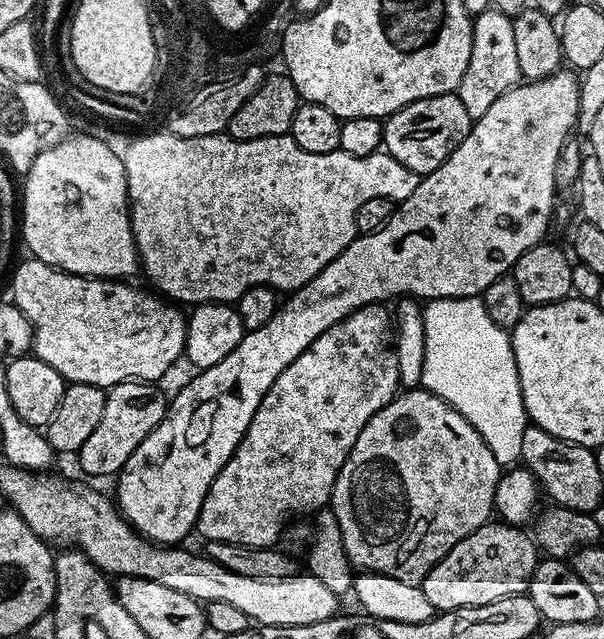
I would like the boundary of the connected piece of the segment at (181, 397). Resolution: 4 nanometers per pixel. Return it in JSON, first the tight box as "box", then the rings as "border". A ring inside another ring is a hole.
{"box":[117,70,579,545],"border":[[[571,70],[554,72],[552,76],[544,80],[520,82],[505,94],[501,94],[501,98],[497,98],[497,102],[493,102],[493,106],[489,106],[489,110],[485,110],[485,114],[478,116],[472,123],[468,136],[449,154],[449,158],[445,158],[445,162],[441,162],[441,166],[437,166],[437,170],[422,177],[417,190],[413,190],[413,194],[409,194],[409,198],[398,201],[397,207],[392,211],[389,219],[376,232],[356,235],[355,241],[349,246],[345,246],[345,250],[341,250],[341,254],[337,254],[337,258],[333,258],[333,262],[329,262],[329,266],[325,266],[325,270],[321,270],[321,274],[317,274],[304,288],[297,288],[290,293],[284,299],[287,301],[284,304],[282,301],[276,307],[273,318],[269,318],[269,322],[265,322],[265,326],[257,326],[244,331],[241,342],[237,342],[233,354],[225,354],[225,358],[221,358],[221,362],[217,362],[217,366],[209,366],[196,371],[195,377],[175,397],[173,395],[170,397],[167,413],[163,415],[161,422],[148,434],[145,442],[141,442],[141,446],[137,446],[137,450],[133,450],[133,454],[125,462],[122,472],[118,473],[117,508],[123,519],[144,540],[149,540],[152,544],[182,545],[183,539],[198,525],[201,502],[205,498],[213,478],[221,470],[221,466],[225,466],[225,462],[235,452],[235,447],[241,442],[243,435],[247,433],[249,422],[253,422],[253,414],[257,414],[257,406],[261,406],[261,398],[265,398],[269,386],[273,386],[273,382],[277,382],[277,374],[281,374],[281,370],[289,367],[290,363],[297,359],[307,347],[312,346],[325,330],[329,330],[331,326],[341,322],[346,316],[361,310],[363,306],[383,304],[390,302],[389,300],[395,302],[400,298],[414,298],[420,302],[426,302],[429,300],[456,300],[462,296],[479,298],[492,282],[497,282],[499,276],[508,275],[514,269],[517,258],[521,258],[521,254],[525,254],[525,250],[529,250],[546,237],[543,235],[547,232],[547,223],[551,220],[551,211],[555,208],[555,195],[557,195],[553,166],[557,166],[557,154],[561,154],[561,146],[574,133],[571,131],[576,131],[578,119],[579,76]]]}

